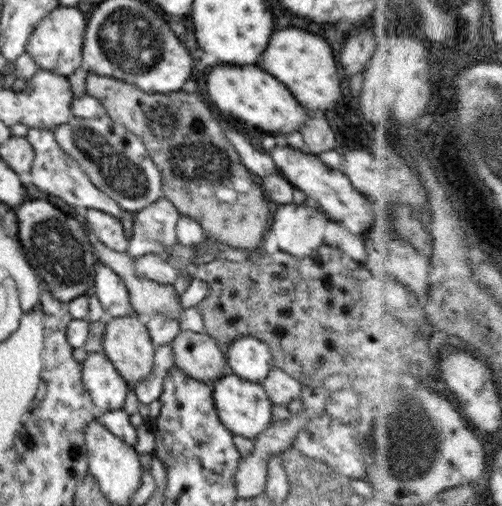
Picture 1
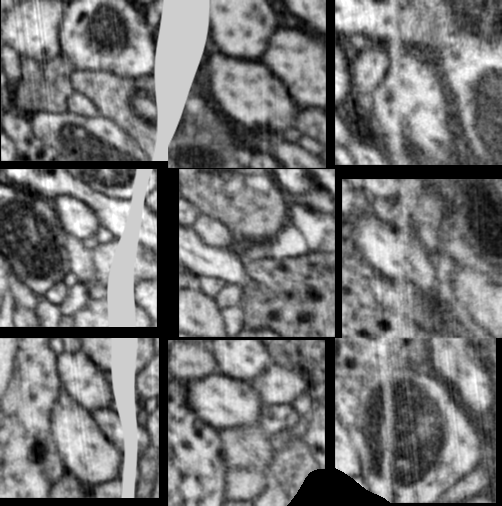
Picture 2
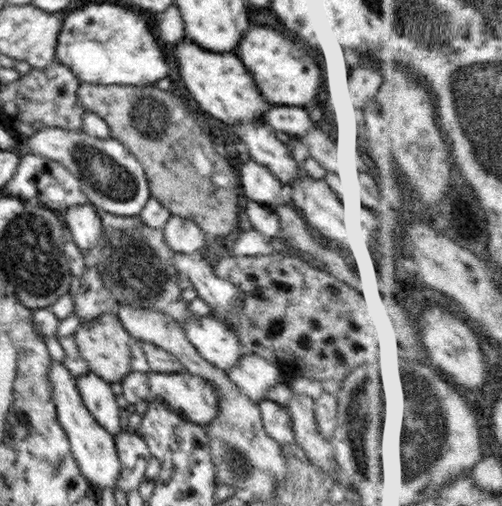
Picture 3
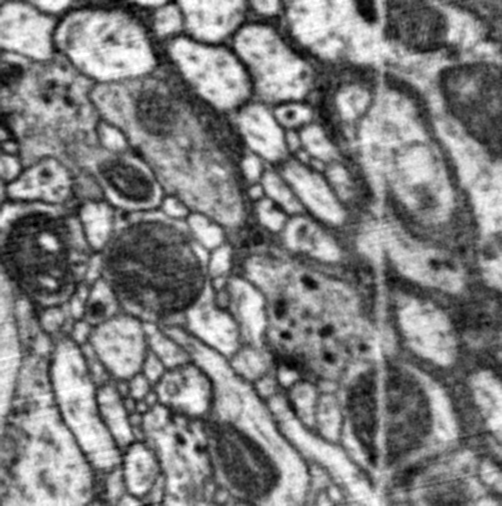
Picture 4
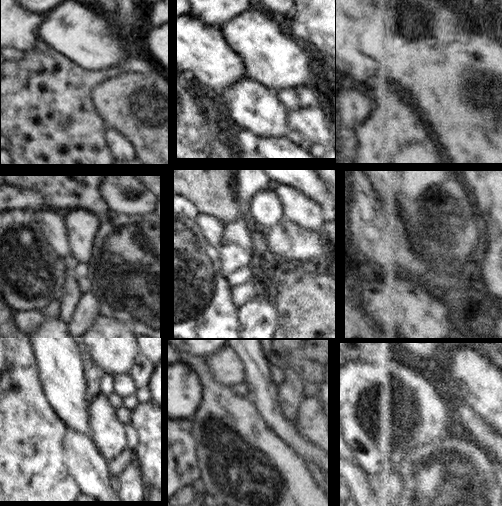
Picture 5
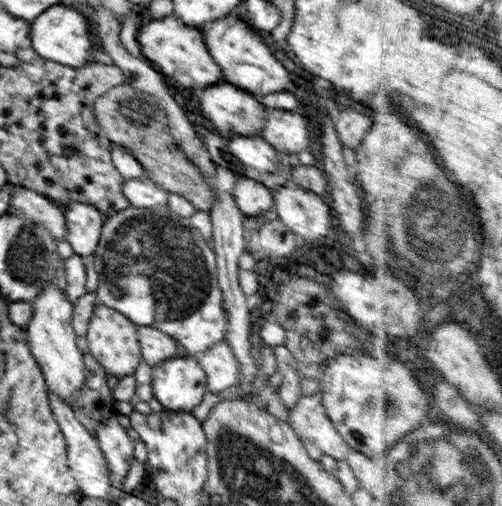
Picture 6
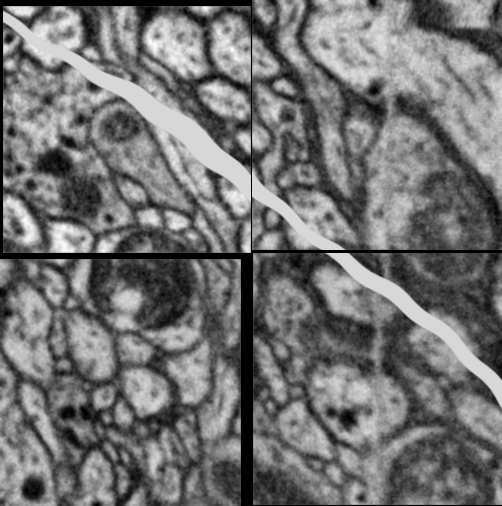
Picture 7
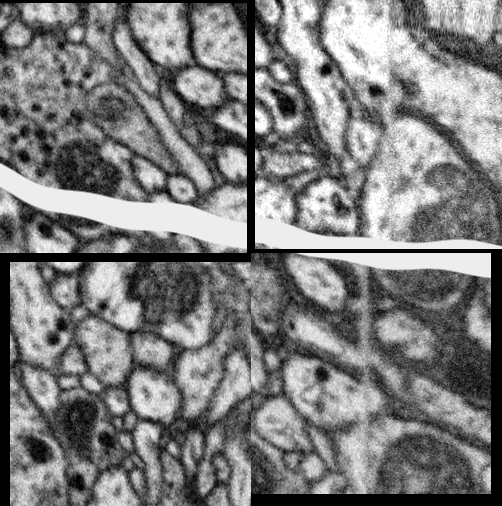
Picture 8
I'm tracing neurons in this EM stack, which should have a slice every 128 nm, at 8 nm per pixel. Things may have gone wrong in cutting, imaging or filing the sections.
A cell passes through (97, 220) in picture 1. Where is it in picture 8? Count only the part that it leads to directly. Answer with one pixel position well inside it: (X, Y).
(53, 246)

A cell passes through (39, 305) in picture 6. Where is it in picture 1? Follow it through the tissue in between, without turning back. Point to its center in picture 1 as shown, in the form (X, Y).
(116, 467)

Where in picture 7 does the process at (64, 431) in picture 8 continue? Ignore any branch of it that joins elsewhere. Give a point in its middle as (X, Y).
(69, 406)

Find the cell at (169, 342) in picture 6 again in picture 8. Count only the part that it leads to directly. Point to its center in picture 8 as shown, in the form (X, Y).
(149, 350)

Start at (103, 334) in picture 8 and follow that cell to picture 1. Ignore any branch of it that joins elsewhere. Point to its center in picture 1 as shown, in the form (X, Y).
(126, 342)

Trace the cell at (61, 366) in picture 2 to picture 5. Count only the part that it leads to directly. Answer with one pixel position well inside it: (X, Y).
(109, 436)

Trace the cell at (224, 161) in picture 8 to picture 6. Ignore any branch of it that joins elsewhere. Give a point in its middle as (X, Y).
(253, 198)

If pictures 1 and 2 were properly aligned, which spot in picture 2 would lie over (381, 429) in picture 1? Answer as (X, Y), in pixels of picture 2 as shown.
(387, 427)

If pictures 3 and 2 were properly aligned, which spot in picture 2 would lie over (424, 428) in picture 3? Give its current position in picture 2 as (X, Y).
(420, 427)

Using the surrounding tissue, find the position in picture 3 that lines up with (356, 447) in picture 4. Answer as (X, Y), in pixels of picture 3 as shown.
(348, 448)

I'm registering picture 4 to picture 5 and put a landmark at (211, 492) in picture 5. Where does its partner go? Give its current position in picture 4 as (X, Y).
(218, 489)

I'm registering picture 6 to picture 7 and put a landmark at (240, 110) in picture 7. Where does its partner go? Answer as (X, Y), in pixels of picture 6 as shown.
(232, 110)

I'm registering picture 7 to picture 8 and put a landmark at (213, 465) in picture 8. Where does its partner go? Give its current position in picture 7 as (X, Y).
(191, 451)

